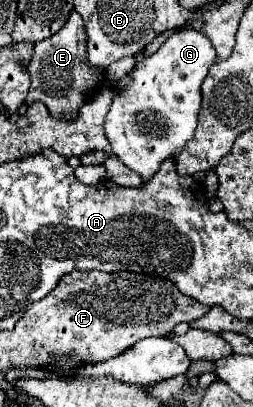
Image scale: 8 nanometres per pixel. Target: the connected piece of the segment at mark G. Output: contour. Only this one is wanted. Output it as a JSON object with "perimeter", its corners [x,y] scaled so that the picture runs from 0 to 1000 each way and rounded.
{"perimeter":[[[735,71],[664,91],[609,135],[458,204],[411,317],[451,381],[569,445],[593,445],[632,405],[759,342],[798,253],[791,209],[846,150],[854,125],[822,91],[775,71]]]}

